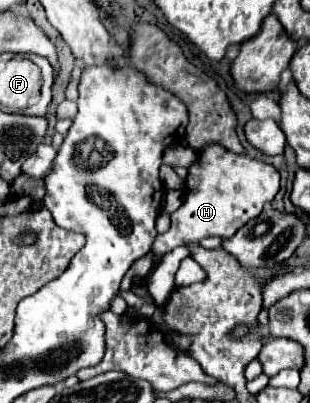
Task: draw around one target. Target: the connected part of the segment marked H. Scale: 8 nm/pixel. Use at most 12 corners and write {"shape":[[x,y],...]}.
{"shape":[[211,144],[153,254],[233,236],[277,192],[271,164]]}

